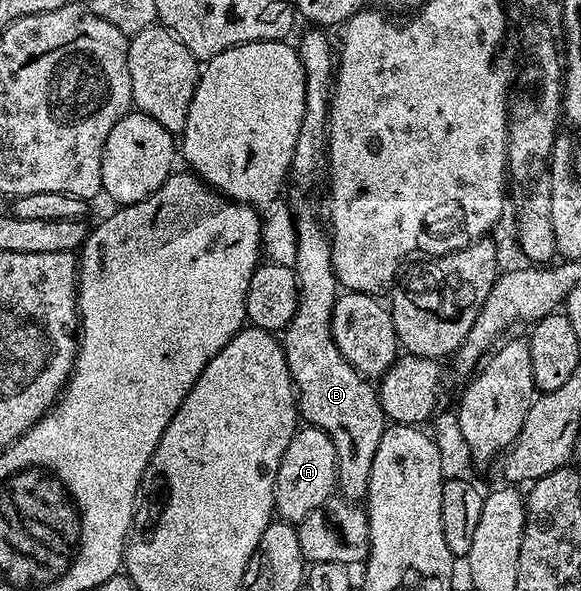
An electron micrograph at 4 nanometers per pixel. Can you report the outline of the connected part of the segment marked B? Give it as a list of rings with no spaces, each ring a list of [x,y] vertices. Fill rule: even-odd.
[[[310,27],[307,30],[296,41],[300,63],[304,67],[306,106],[288,181],[291,188],[288,207],[298,236],[296,259],[292,266],[294,274],[298,276],[298,307],[280,340],[288,371],[294,380],[301,420],[324,431],[328,439],[332,439],[338,468],[337,492],[347,501],[358,503],[368,491],[372,459],[376,459],[376,447],[380,447],[380,439],[386,434],[388,422],[377,388],[341,354],[333,338],[333,309],[340,296],[340,286],[330,258],[328,229],[323,218],[322,221],[318,218],[318,203],[310,194],[310,189],[317,185],[328,161],[328,118],[336,75],[336,49],[330,46],[321,28]]]

